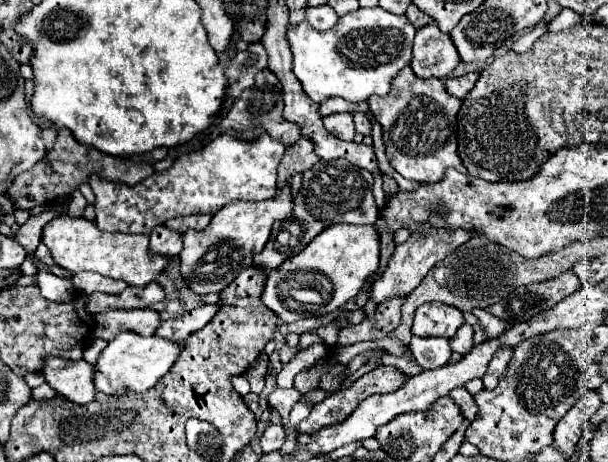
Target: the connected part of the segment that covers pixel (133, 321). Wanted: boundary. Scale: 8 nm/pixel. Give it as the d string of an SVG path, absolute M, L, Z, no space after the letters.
M105 310L95 316L95 336L101 340L113 340L119 332L135 332L139 336L151 336L161 324L155 310Z

